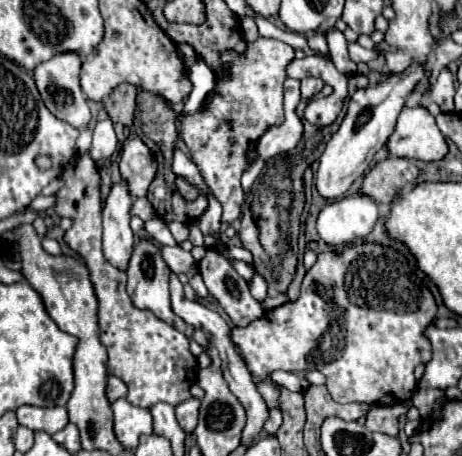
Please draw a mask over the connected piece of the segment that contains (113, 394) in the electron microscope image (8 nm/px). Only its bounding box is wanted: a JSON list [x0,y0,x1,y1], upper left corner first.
[107,374,127,402]

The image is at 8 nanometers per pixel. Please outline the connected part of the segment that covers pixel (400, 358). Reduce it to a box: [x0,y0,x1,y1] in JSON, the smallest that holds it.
[231,242,437,406]

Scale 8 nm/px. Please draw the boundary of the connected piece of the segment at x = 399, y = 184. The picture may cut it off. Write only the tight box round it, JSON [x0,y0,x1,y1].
[359,156,421,204]

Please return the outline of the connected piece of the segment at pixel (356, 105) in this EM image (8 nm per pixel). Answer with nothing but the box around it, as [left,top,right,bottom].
[315,64,425,200]

